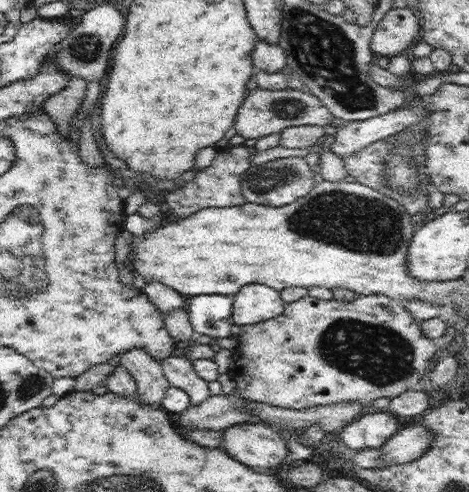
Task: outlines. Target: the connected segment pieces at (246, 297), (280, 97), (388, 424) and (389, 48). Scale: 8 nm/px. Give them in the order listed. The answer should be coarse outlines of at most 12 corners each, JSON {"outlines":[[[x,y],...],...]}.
{"outlines":[[[264,284],[234,294],[232,318],[239,325],[280,316],[281,294]],[[309,90],[248,91],[234,128],[244,139],[332,124]],[[378,410],[340,430],[352,450],[377,448],[398,432],[394,414]],[[393,8],[374,29],[377,57],[408,53],[421,21]]]}

